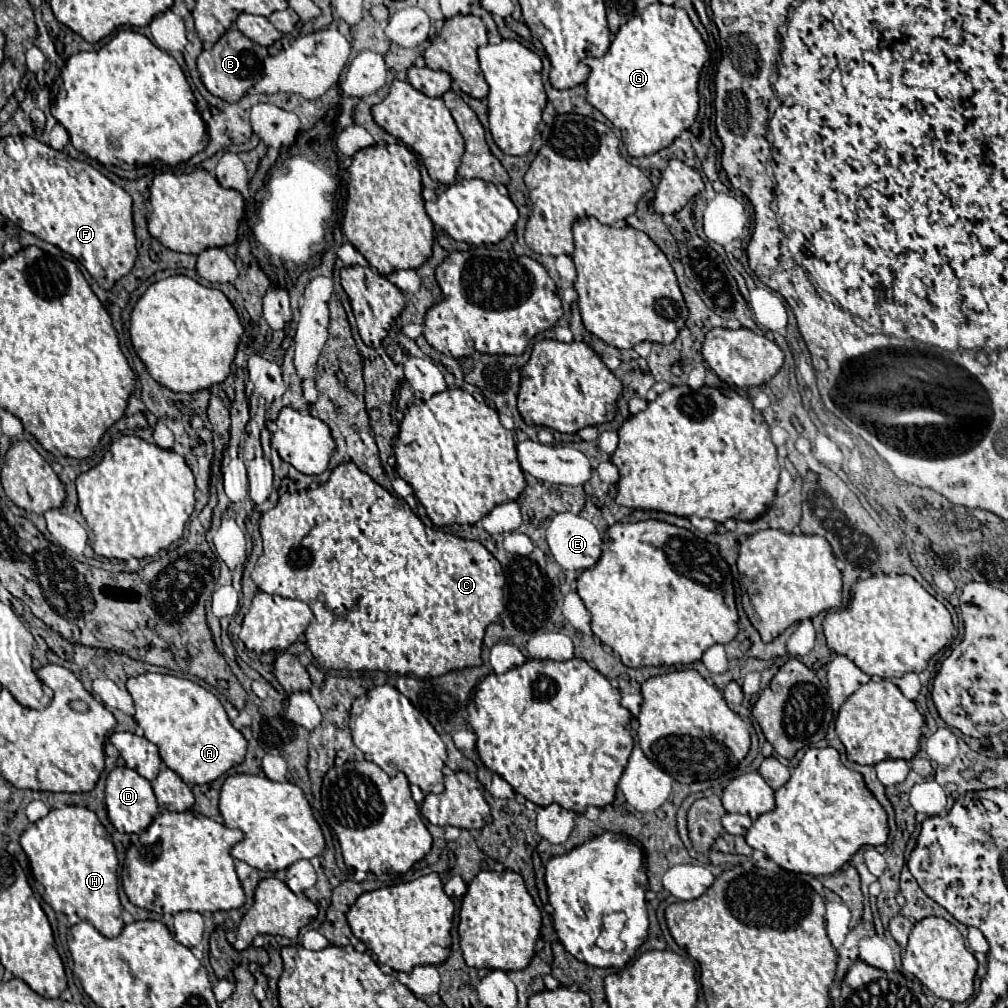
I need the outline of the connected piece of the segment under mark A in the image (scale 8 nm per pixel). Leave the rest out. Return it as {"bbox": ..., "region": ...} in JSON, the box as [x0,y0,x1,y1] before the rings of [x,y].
{"bbox":[126,672,246,784],"region":[[[146,672],[128,678],[126,688],[134,700],[134,720],[144,730],[144,736],[158,746],[162,762],[184,778],[186,784],[214,782],[220,774],[244,760],[246,738],[230,724],[220,700],[196,682],[170,674]]]}

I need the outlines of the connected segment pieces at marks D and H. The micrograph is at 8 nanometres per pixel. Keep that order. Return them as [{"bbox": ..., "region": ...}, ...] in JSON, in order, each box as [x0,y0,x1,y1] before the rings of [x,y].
[{"bbox":[106,768,158,834],"region":[[[114,768],[106,778],[106,812],[118,832],[126,834],[144,832],[158,812],[156,796],[152,792],[150,782],[132,768]]]},{"bbox":[20,806,124,938],"region":[[[82,806],[50,810],[46,818],[26,828],[20,844],[30,860],[36,891],[54,912],[78,914],[80,920],[88,920],[106,938],[120,934],[124,928],[119,900],[120,862],[110,834],[92,810]]]}]

